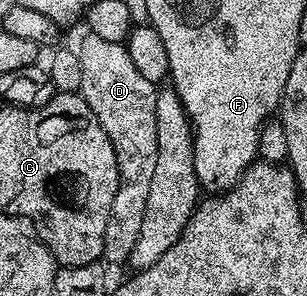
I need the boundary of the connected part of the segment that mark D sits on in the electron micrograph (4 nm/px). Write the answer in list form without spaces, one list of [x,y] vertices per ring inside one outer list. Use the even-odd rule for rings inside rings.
[[[86,34],[76,51],[80,58],[80,70],[84,74],[82,79],[82,99],[88,102],[92,114],[100,122],[104,134],[112,142],[112,150],[116,150],[116,162],[118,163],[118,189],[116,198],[112,202],[112,210],[106,227],[104,238],[104,250],[102,251],[105,263],[125,265],[132,254],[132,248],[136,246],[136,238],[140,238],[140,222],[144,222],[144,206],[148,202],[148,186],[152,174],[156,170],[156,98],[159,89],[148,78],[143,78],[132,58],[128,58],[128,50],[125,44],[108,42],[104,38]]]

